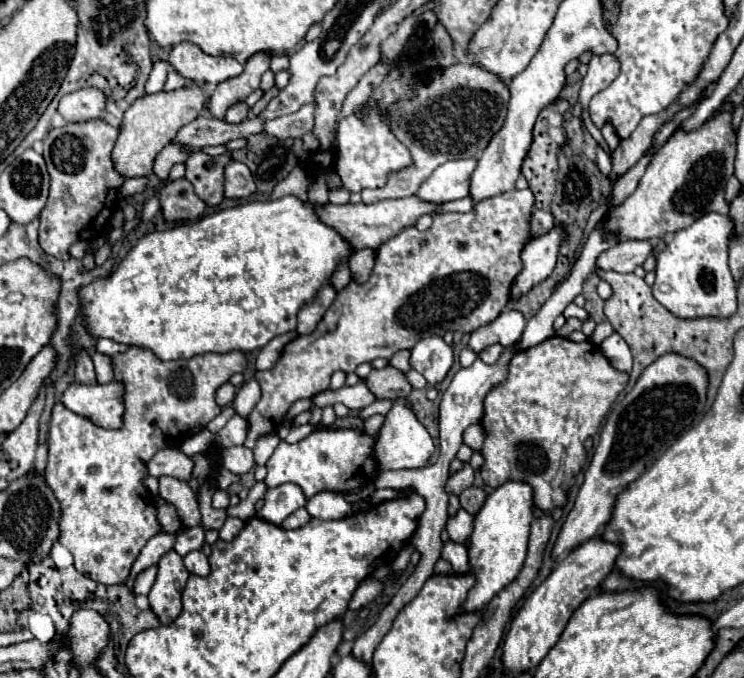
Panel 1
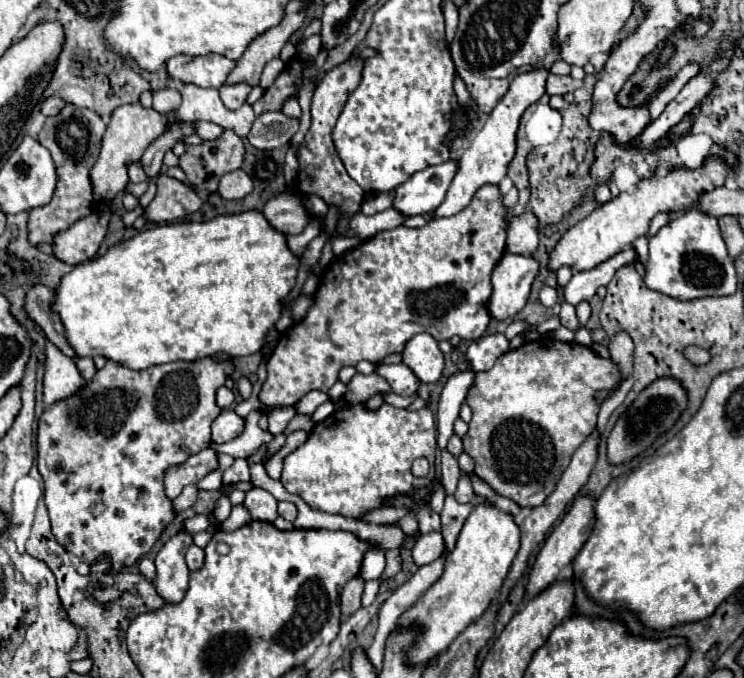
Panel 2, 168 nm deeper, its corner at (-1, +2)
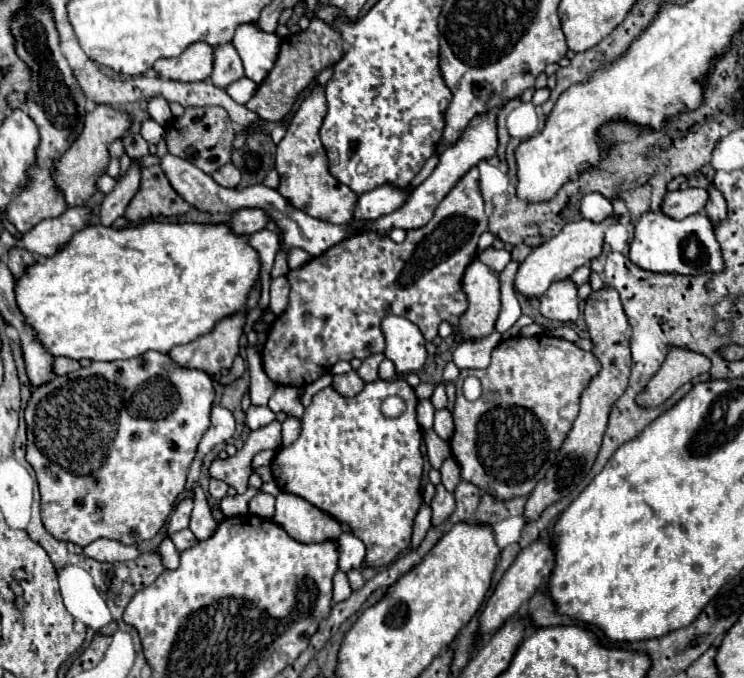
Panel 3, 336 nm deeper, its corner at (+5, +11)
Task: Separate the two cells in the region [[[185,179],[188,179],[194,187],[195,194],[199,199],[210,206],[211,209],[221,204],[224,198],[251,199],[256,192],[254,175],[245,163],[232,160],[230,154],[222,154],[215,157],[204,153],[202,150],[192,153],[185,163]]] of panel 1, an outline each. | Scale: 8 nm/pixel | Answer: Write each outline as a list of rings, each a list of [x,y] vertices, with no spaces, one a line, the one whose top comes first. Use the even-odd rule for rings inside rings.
[[[202,150],[192,153],[186,160],[184,178],[190,181],[195,194],[211,209],[225,198],[224,170],[229,161],[232,161],[230,154],[212,157]]]
[[[232,160],[224,170],[224,194],[230,199],[251,199],[256,192],[254,175],[245,163]]]

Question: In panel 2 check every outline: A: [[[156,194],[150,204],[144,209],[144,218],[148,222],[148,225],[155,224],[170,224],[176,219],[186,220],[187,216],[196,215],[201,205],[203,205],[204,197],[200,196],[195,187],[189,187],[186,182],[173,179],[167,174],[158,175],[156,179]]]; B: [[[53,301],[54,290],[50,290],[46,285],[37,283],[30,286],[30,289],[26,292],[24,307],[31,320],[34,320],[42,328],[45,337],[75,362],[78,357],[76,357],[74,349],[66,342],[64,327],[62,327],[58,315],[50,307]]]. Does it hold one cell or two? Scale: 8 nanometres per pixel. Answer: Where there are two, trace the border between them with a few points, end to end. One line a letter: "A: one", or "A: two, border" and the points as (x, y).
A: one
B: one

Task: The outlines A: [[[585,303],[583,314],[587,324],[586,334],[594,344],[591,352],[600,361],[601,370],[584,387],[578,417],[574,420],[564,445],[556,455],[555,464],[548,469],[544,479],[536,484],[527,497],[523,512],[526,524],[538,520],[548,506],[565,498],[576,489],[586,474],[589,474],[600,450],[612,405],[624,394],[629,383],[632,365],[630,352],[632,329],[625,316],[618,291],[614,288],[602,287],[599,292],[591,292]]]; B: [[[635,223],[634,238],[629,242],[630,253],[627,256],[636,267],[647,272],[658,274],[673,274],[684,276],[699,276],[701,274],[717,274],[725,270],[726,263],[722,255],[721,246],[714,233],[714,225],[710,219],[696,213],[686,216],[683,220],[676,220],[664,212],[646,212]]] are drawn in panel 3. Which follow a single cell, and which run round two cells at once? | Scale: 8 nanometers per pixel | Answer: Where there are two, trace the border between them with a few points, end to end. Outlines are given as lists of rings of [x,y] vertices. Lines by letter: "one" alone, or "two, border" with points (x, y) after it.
A: one
B: one

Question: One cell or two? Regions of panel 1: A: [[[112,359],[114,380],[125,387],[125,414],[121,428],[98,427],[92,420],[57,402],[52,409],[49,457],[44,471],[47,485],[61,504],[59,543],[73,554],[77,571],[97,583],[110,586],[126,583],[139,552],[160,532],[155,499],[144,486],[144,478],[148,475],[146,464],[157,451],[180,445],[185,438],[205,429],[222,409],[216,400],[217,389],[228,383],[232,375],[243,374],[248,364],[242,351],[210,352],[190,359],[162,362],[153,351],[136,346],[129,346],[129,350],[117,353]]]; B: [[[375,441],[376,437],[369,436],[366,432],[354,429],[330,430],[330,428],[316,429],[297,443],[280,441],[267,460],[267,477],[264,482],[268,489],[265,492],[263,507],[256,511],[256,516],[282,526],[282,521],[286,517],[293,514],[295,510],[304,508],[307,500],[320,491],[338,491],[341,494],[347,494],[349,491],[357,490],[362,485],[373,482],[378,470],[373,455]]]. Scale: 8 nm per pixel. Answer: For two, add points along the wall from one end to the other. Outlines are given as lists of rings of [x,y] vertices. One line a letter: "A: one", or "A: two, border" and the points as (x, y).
A: one
B: two, border (268, 488), (282, 482), (294, 482), (307, 499)

